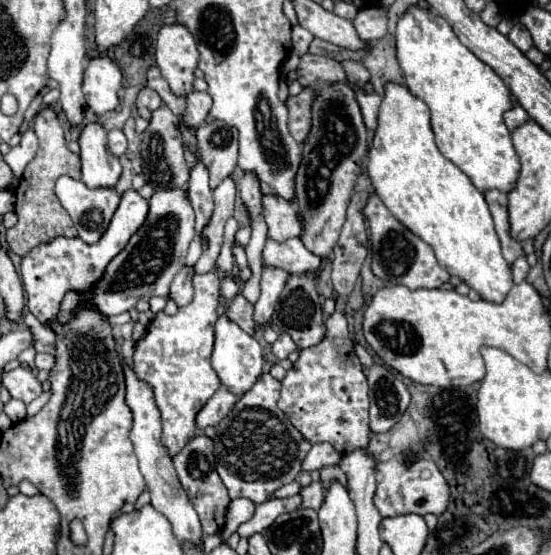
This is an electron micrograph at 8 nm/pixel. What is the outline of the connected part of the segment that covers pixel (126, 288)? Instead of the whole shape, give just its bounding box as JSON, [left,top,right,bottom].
[58,189,194,323]

